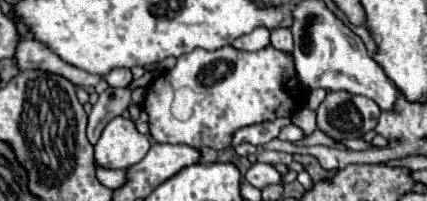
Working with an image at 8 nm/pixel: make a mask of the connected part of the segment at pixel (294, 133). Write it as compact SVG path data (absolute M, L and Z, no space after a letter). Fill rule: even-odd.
M290 123L290 125L286 125L286 127L282 127L280 129L280 135L278 135L282 141L292 141L292 143L296 143L296 141L302 141L304 139L304 131L300 129L300 127L296 127L294 123Z

